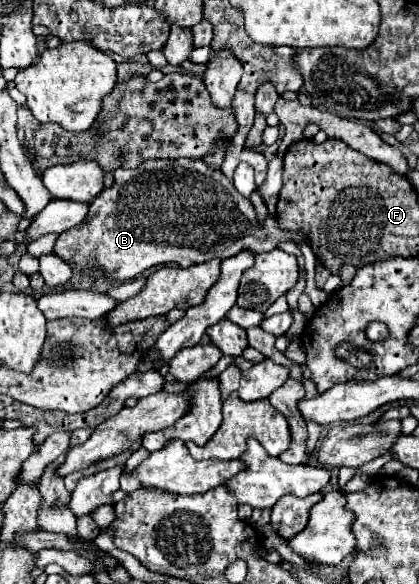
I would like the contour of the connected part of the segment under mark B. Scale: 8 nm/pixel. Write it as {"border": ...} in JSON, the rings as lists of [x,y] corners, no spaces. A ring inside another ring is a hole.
{"border":[[[150,159],[146,163],[142,163],[138,169],[118,169],[114,171],[114,183],[112,187],[104,189],[92,203],[90,203],[90,213],[86,215],[86,219],[64,231],[58,239],[56,239],[56,245],[54,245],[54,253],[64,259],[66,263],[74,265],[80,269],[80,273],[84,275],[92,275],[94,271],[98,271],[102,277],[106,277],[108,281],[130,281],[134,279],[136,275],[140,275],[142,271],[150,269],[150,267],[156,267],[156,265],[164,265],[164,263],[178,263],[180,267],[190,267],[190,265],[196,265],[196,263],[204,263],[204,261],[210,261],[214,257],[218,259],[226,259],[226,257],[232,257],[236,255],[238,251],[242,249],[250,249],[252,253],[264,253],[264,251],[270,251],[270,249],[276,249],[280,241],[302,241],[306,239],[304,233],[296,233],[296,231],[282,231],[278,229],[276,225],[276,219],[274,215],[270,215],[262,225],[256,221],[256,213],[254,213],[254,207],[250,203],[250,199],[238,195],[238,191],[234,189],[234,185],[222,175],[222,171],[210,171],[210,167],[206,167],[200,159]]]}

